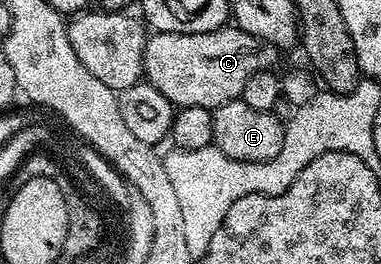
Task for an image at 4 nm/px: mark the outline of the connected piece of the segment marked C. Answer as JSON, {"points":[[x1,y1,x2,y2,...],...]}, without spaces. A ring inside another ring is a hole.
{"points":[[234,24,195,34,154,32,146,40,142,72,145,81,150,82,156,92,164,92,175,108,199,106,212,112,220,104,241,98,249,78,273,67,274,54,275,47,266,45]]}

